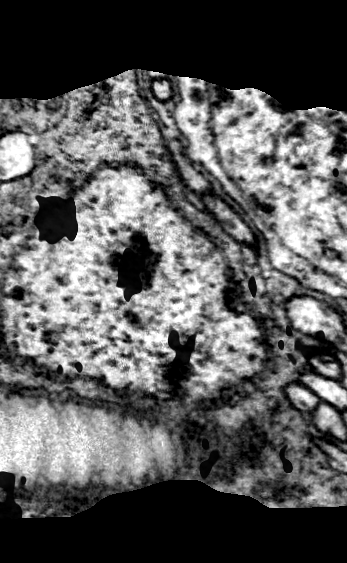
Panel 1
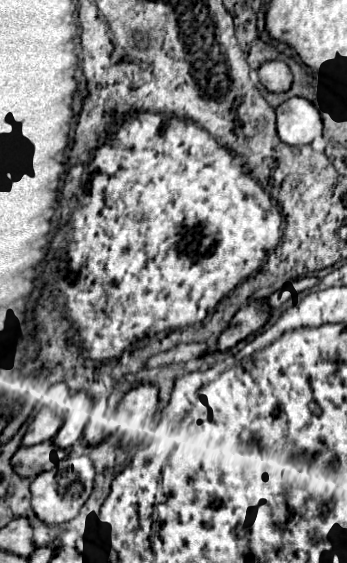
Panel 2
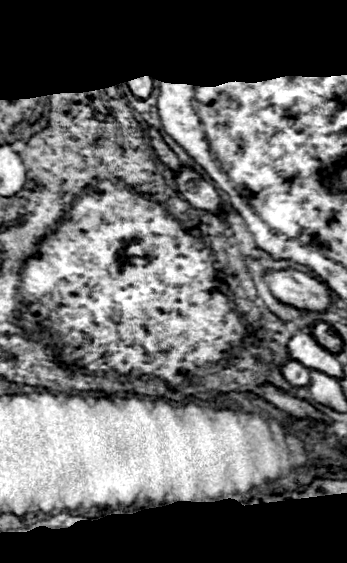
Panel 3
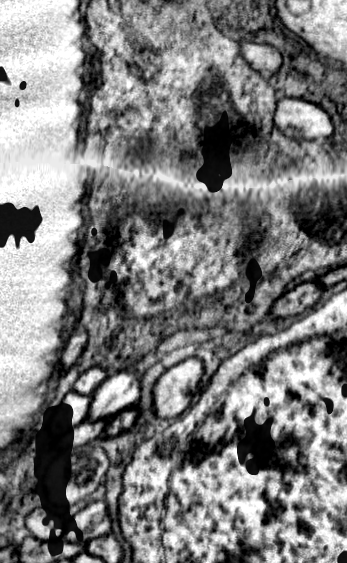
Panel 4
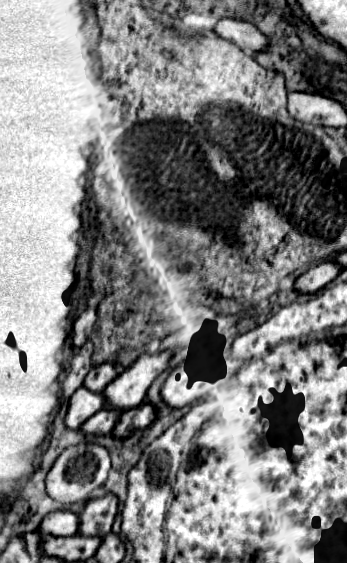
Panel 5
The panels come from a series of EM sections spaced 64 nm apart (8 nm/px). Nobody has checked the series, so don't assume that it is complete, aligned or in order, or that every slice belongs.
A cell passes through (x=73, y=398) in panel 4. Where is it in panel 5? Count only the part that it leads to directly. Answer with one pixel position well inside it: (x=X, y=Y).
(x=84, y=404)

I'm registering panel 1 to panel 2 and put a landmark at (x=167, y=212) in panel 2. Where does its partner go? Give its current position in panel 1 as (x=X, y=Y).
(x=106, y=286)

